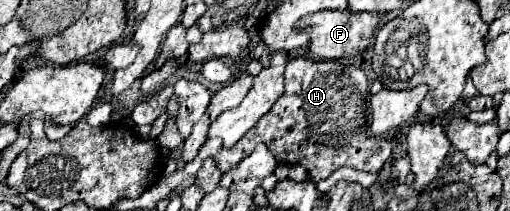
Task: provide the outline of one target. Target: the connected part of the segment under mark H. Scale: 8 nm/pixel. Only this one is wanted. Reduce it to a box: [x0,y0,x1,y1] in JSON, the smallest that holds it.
[214,56,390,182]

